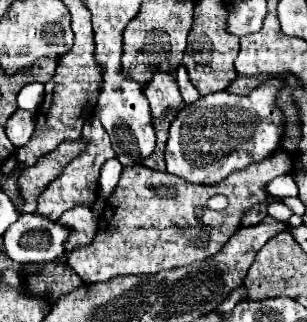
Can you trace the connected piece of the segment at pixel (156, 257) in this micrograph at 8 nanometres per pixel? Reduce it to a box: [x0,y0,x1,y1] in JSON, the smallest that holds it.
[68,149,290,283]

